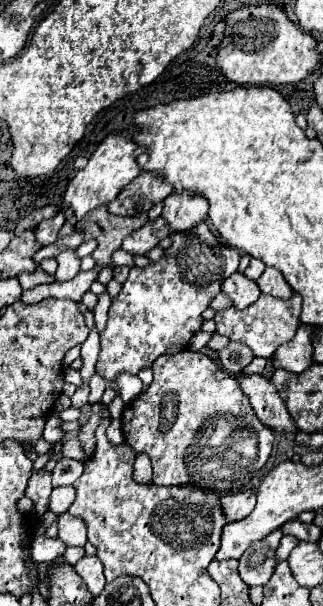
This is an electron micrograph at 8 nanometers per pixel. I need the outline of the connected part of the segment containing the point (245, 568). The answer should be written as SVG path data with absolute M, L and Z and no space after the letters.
M274 530L266 538L254 542L240 558L240 578L248 586L264 586L274 572L274 552L280 544L282 532Z

